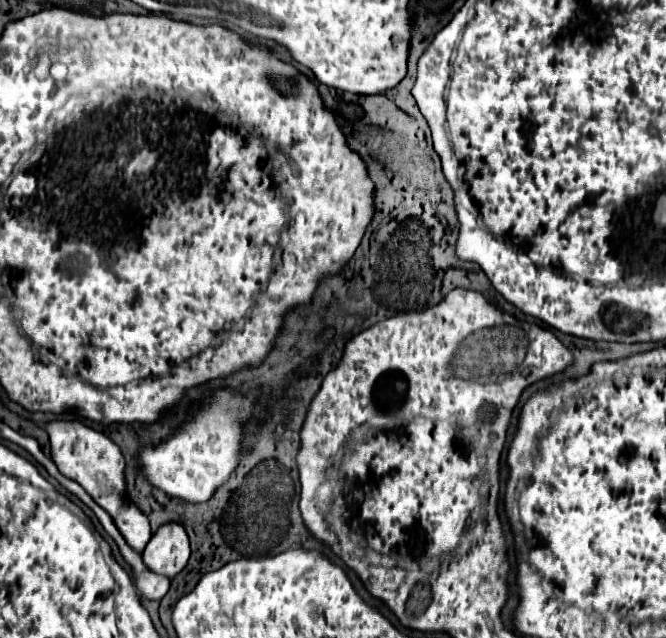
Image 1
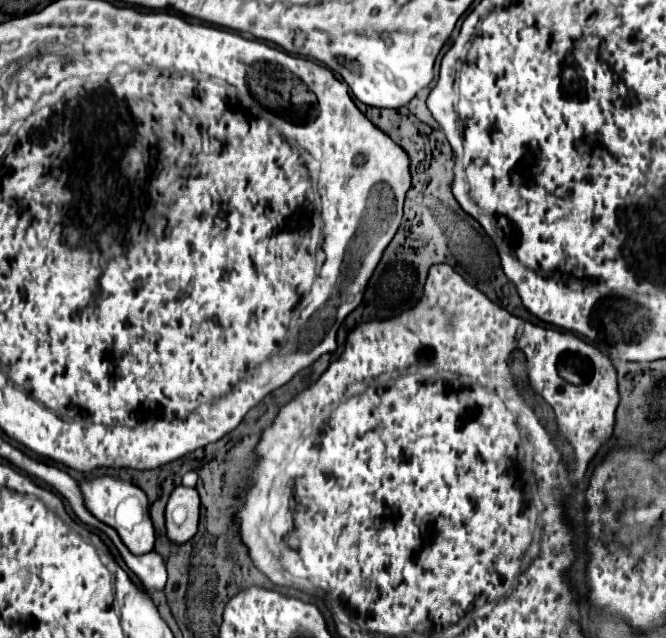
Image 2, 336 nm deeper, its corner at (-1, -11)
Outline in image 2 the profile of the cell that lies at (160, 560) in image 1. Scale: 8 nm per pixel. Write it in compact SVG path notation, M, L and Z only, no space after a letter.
M177 486L165 508L165 528L167 538L175 544L191 540L199 524L199 494L195 488Z

